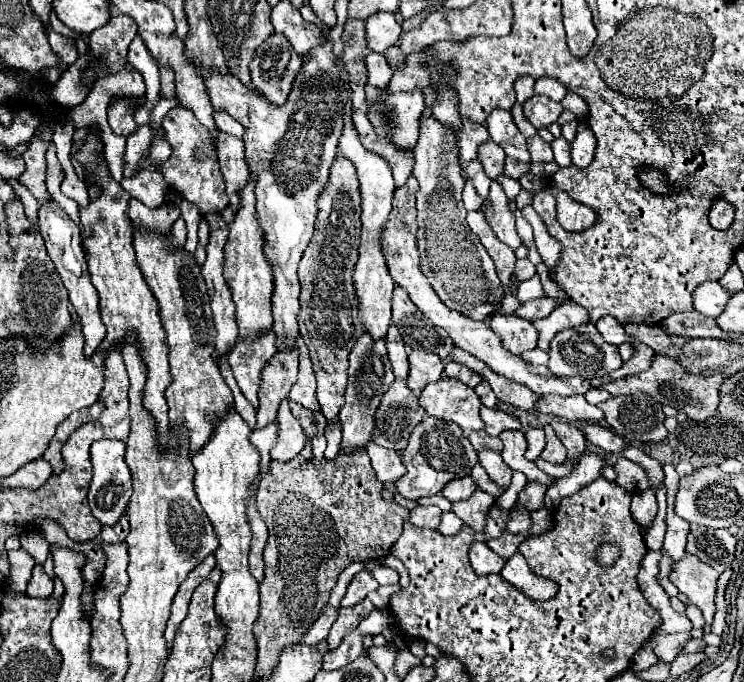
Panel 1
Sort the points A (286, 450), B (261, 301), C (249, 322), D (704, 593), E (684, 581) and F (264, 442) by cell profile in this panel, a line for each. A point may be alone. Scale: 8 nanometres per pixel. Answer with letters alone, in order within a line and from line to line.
A
B C
D E
F

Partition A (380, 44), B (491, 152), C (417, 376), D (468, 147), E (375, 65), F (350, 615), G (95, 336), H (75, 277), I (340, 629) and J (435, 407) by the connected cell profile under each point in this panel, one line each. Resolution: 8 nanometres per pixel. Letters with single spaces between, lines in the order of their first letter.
A
B
C
D
E
F I
G H
J

